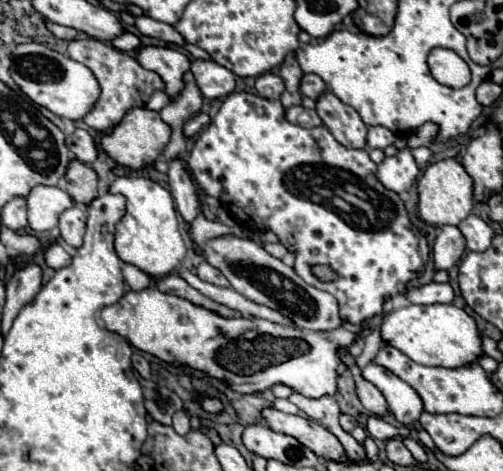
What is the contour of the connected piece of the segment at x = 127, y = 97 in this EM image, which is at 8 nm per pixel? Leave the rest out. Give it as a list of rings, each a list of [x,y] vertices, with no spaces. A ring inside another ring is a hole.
[[[79,38],[79,40],[69,42],[67,52],[73,60],[85,64],[101,86],[101,96],[97,98],[95,106],[83,116],[83,122],[87,126],[91,126],[93,130],[107,132],[113,124],[117,124],[125,116],[125,112],[129,108],[145,106],[155,90],[163,90],[163,82],[155,72],[141,68],[131,54],[119,52],[113,46],[109,46],[107,42],[101,42],[95,38]]]

